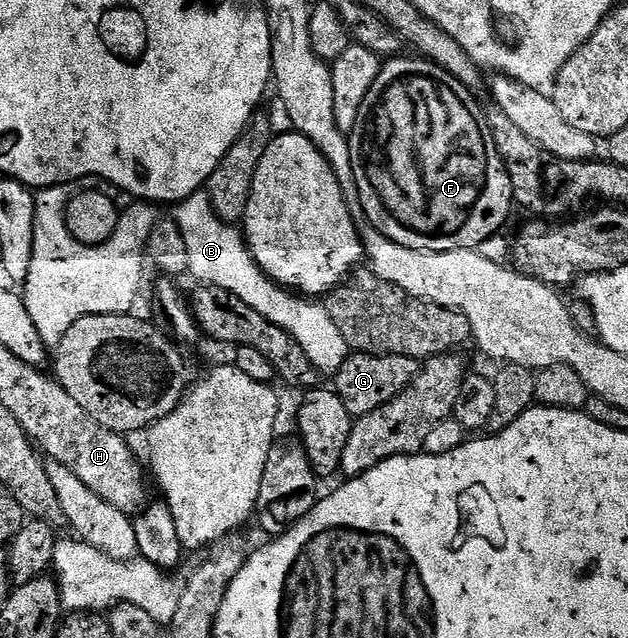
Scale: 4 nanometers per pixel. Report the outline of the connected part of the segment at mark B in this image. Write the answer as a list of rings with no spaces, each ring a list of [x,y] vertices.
[[[200,192],[189,196],[184,202],[174,207],[173,219],[179,225],[181,236],[188,245],[189,274],[196,278],[196,283],[205,286],[225,288],[225,292],[233,292],[237,300],[245,300],[249,308],[261,312],[265,320],[277,324],[301,348],[305,348],[305,356],[315,365],[315,369],[323,376],[334,376],[345,364],[349,348],[345,344],[345,336],[341,336],[337,324],[333,324],[333,316],[329,316],[326,305],[308,300],[303,296],[296,296],[290,290],[268,278],[266,272],[253,260],[247,240],[232,223],[223,222],[214,211],[210,196]]]

